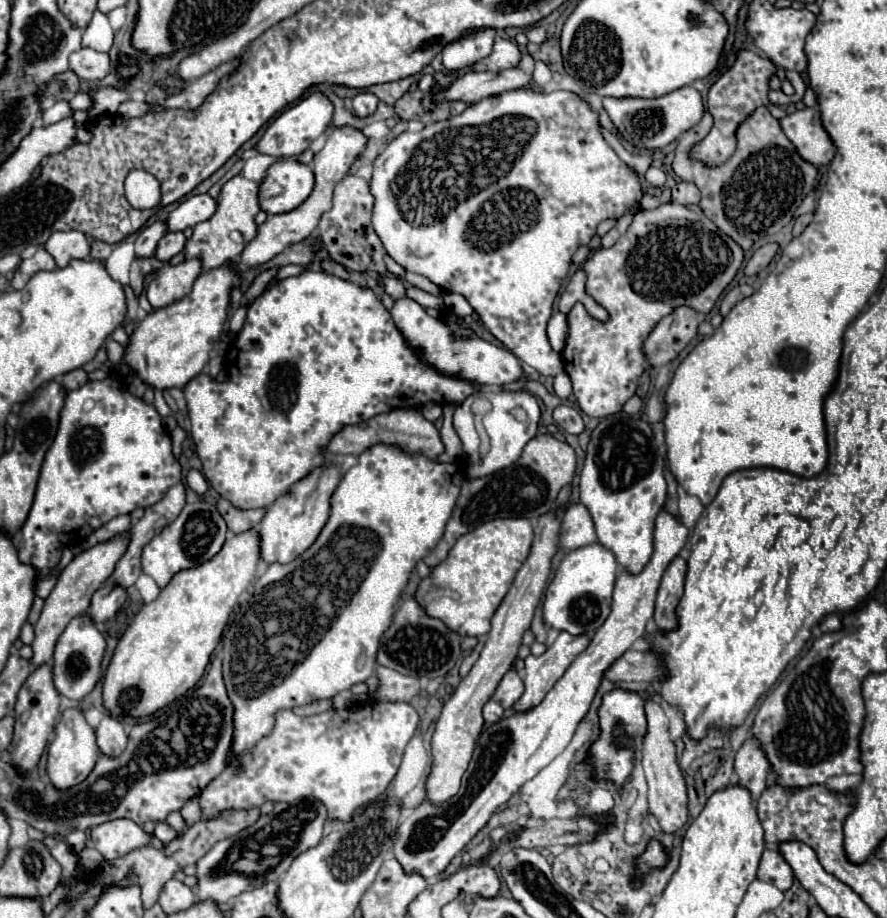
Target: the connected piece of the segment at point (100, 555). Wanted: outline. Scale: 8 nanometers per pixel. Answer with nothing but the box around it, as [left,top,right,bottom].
[31,535,127,667]

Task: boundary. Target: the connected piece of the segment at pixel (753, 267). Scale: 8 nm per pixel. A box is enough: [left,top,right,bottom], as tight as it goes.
[745,243,779,275]

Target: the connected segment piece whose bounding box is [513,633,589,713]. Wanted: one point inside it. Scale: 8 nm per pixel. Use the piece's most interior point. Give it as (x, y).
(543, 672)

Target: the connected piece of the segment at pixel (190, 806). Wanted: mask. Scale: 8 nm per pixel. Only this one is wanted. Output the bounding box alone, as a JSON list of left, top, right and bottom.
[181,797,201,827]

